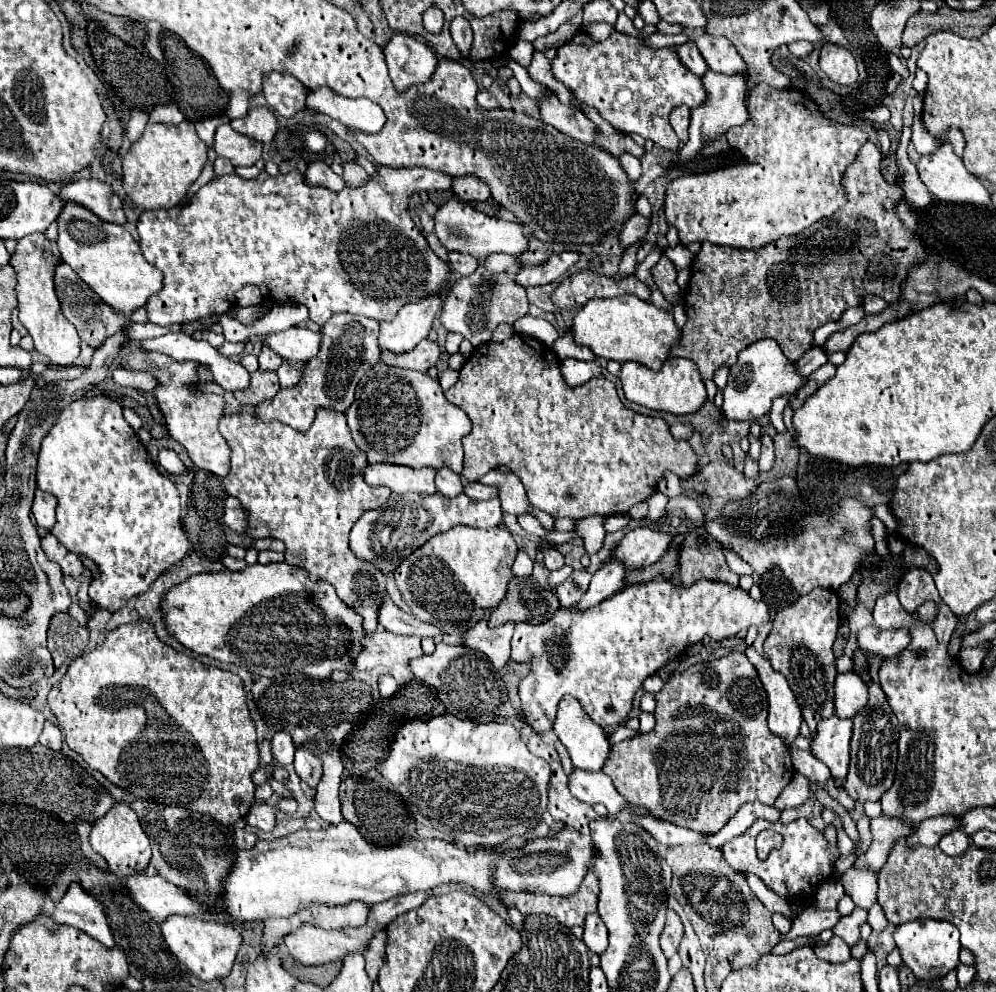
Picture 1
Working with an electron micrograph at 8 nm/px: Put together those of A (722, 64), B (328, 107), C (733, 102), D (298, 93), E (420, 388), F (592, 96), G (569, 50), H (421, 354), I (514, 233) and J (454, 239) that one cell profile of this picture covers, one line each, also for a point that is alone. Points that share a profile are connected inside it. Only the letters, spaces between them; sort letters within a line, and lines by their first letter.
A
B
C
D
E
F G
H
I J

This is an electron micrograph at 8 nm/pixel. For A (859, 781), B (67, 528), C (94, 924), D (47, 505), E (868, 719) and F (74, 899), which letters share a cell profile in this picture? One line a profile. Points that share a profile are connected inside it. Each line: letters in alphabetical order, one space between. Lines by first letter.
A E
B
C F
D

